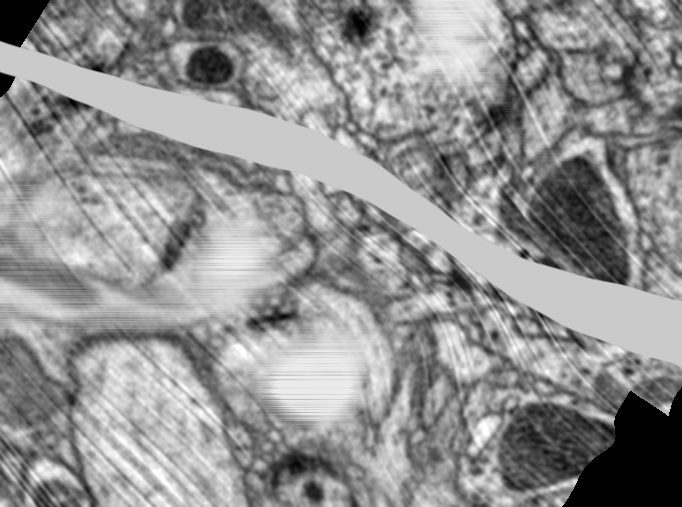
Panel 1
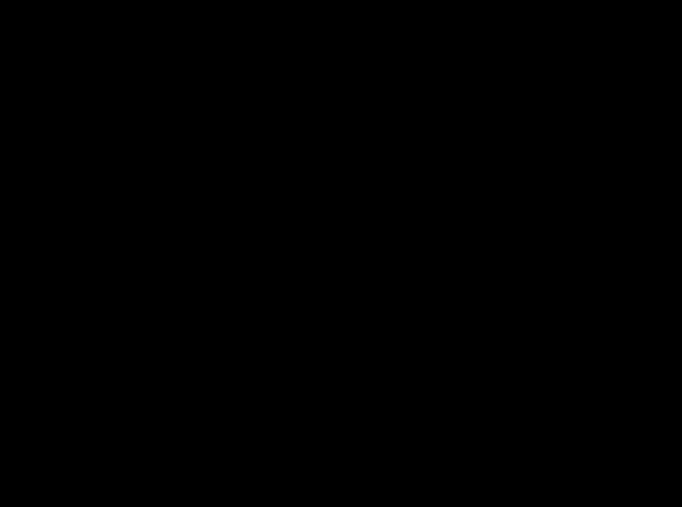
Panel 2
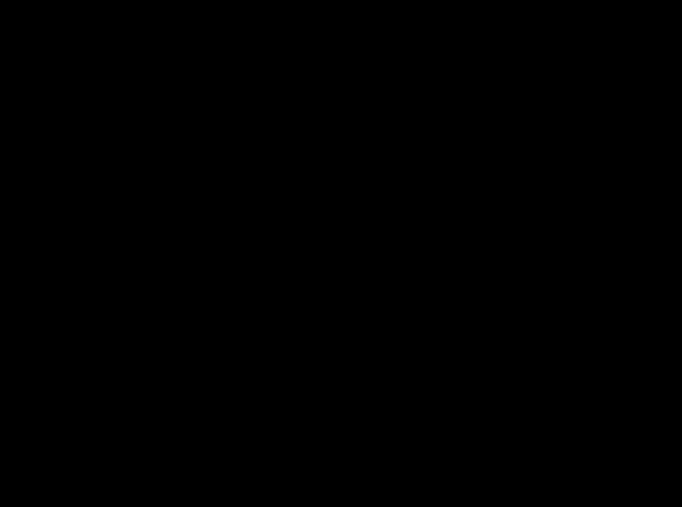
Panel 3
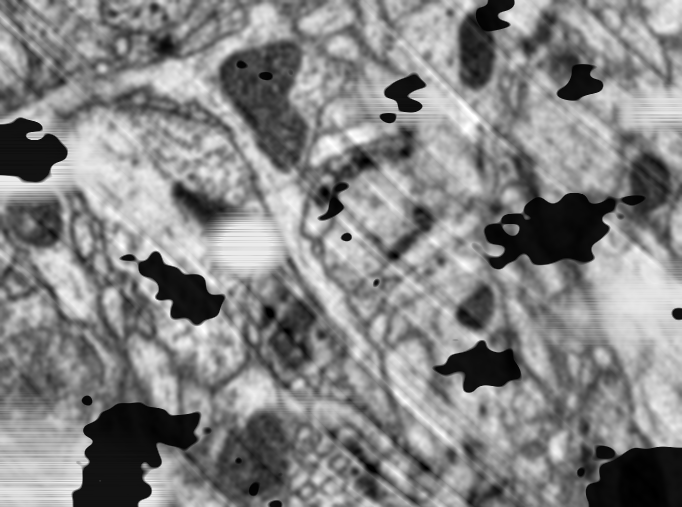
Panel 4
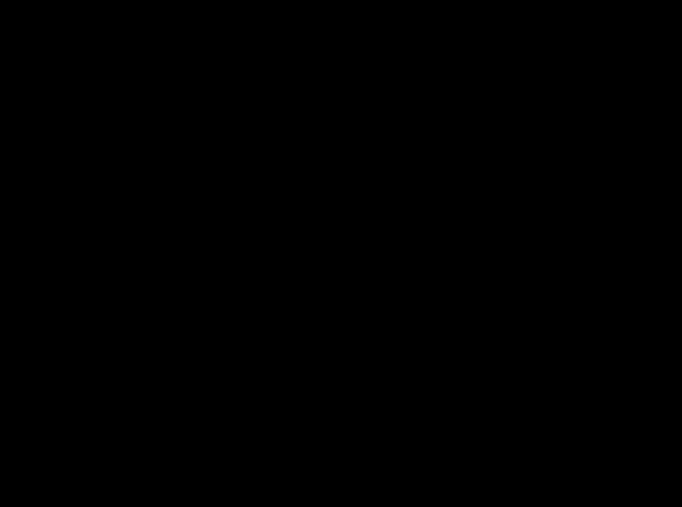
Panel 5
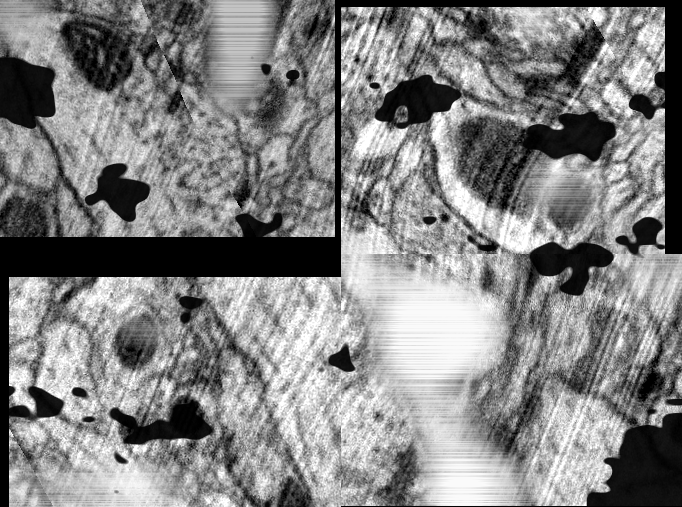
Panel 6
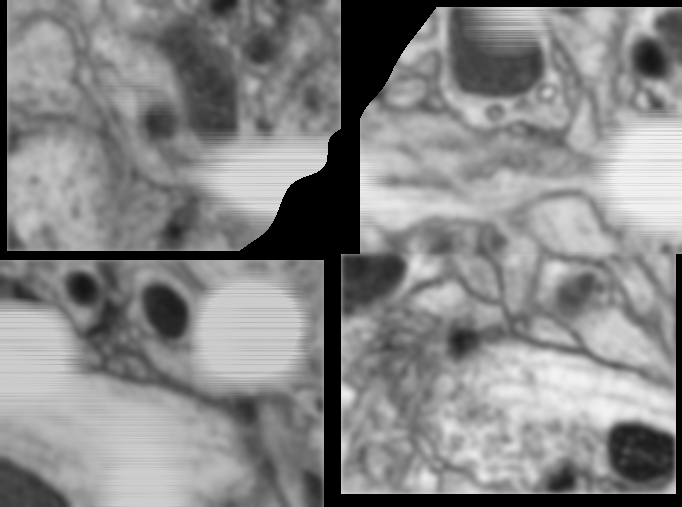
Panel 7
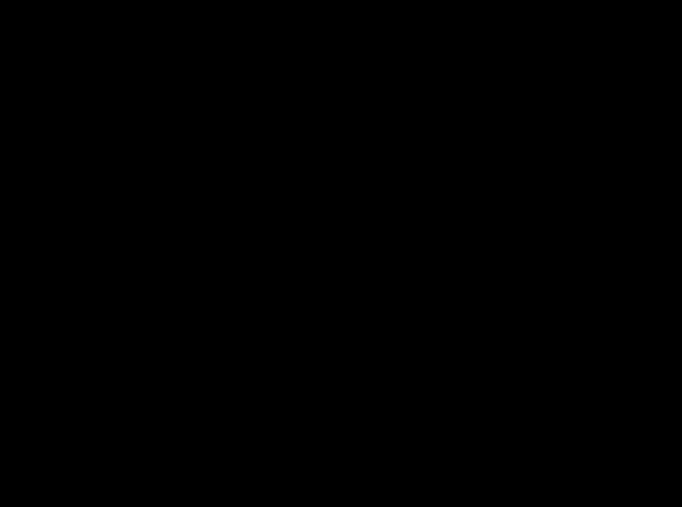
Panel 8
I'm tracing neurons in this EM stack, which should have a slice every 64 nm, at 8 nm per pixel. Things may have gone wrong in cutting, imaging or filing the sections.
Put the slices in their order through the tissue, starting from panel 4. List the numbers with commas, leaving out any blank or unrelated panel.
4, 6, 7, 1

